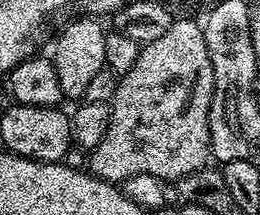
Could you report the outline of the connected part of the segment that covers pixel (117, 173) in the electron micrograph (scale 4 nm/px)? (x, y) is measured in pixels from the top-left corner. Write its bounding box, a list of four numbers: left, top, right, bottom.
[88,17,214,185]

